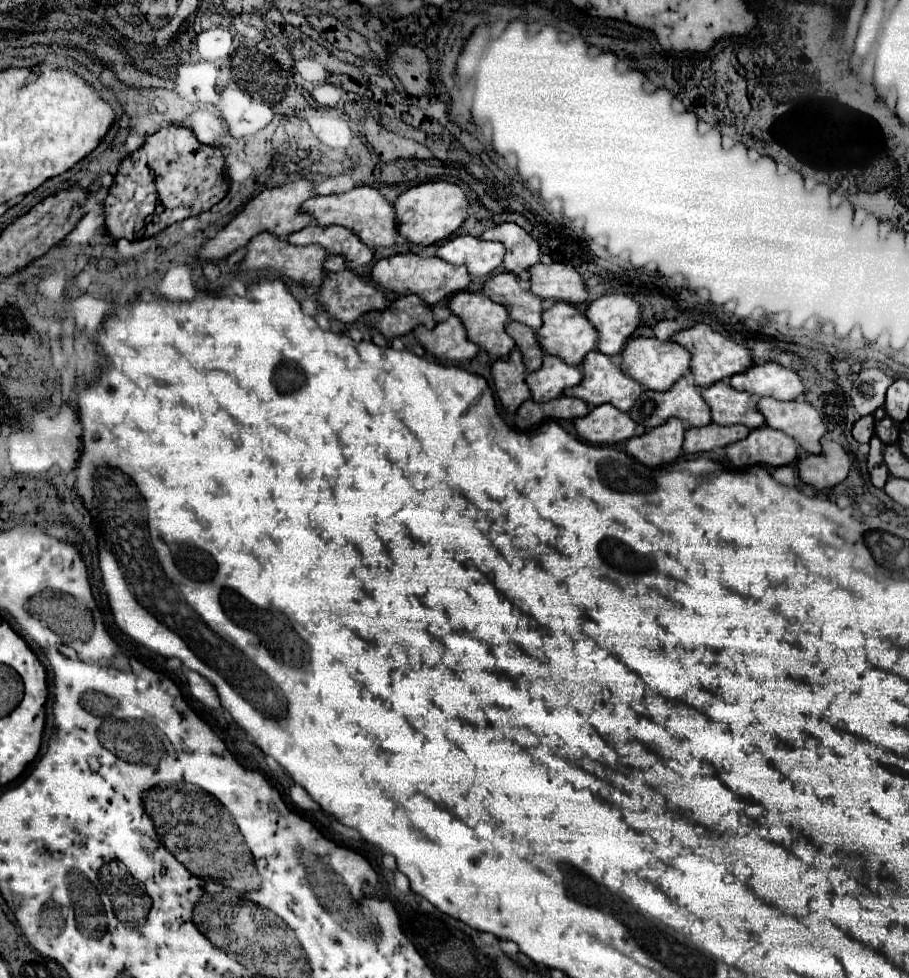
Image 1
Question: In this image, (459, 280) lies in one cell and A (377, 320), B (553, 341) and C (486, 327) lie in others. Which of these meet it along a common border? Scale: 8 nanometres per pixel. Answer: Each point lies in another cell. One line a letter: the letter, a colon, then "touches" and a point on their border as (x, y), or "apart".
A: touches (416, 296)
B: apart
C: touches (455, 292)

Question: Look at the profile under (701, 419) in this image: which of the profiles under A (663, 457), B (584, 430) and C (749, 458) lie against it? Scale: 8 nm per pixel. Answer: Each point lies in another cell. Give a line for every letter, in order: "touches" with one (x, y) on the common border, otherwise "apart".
A: touches (667, 420)
B: touches (636, 421)
C: apart

